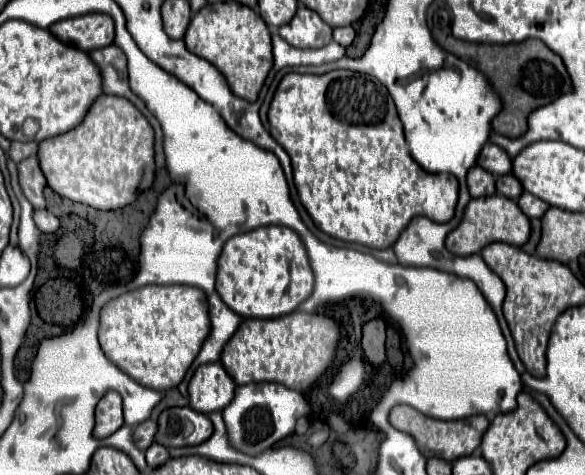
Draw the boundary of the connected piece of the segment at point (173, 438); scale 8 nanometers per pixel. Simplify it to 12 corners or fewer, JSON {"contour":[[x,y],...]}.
{"contour":[[169,408],[159,416],[157,442],[197,446],[213,434],[207,414]]}

